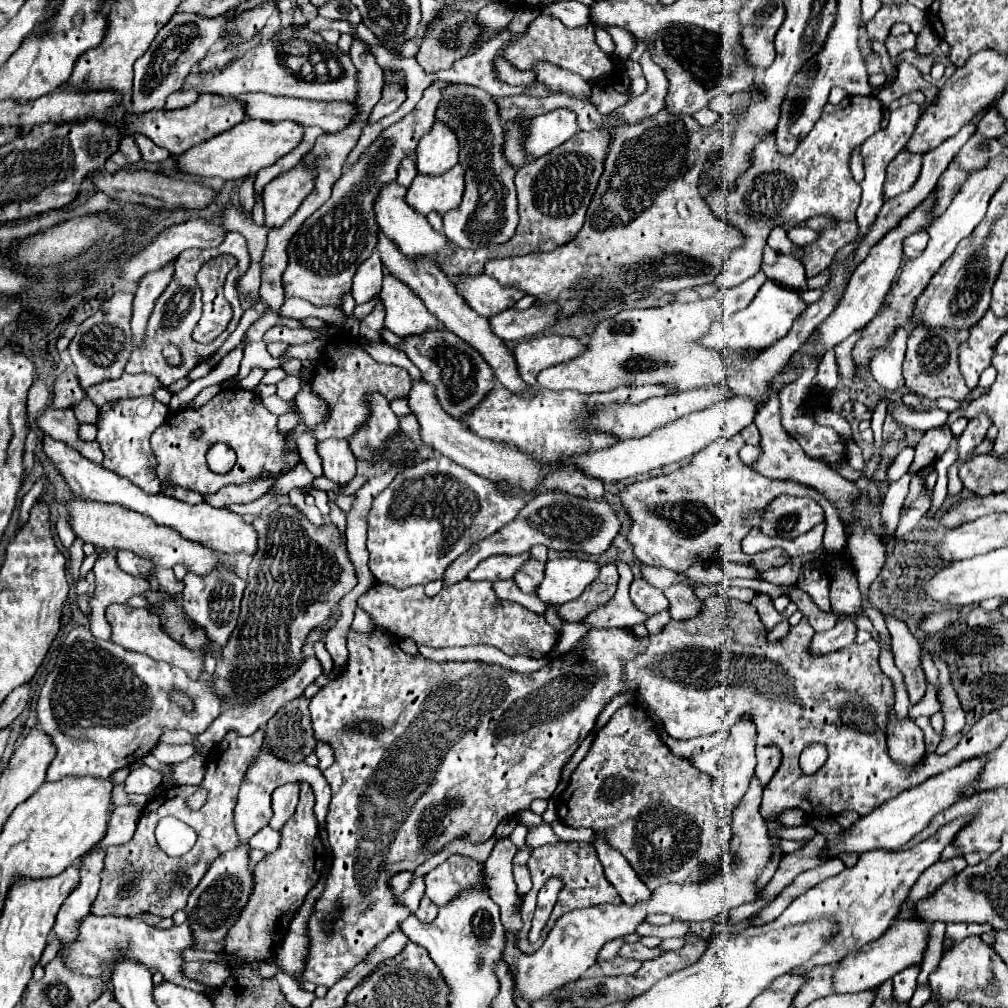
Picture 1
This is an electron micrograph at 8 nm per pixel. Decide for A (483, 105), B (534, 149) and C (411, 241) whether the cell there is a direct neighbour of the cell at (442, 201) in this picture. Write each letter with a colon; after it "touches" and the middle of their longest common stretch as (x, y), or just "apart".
A: touches (463, 188)
B: apart
C: touches (412, 207)

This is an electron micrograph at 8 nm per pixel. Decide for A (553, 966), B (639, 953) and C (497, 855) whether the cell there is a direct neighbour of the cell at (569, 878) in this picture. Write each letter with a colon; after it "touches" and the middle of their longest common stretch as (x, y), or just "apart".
A: touches (559, 917)
B: apart
C: touches (520, 929)

